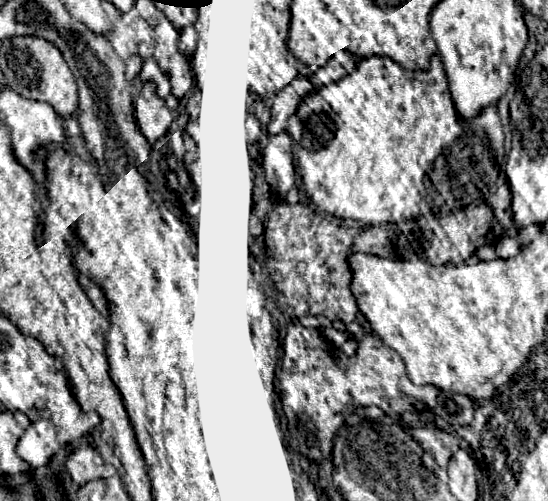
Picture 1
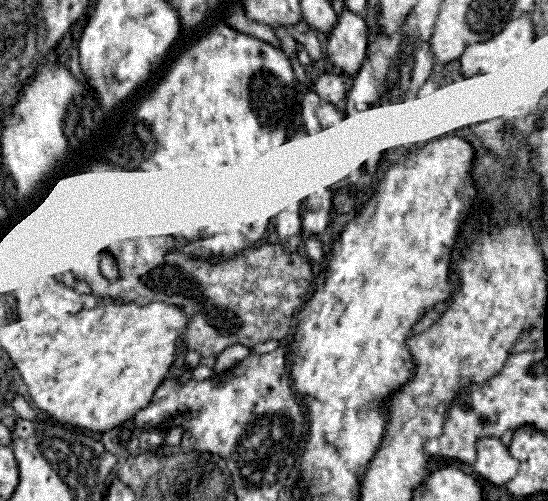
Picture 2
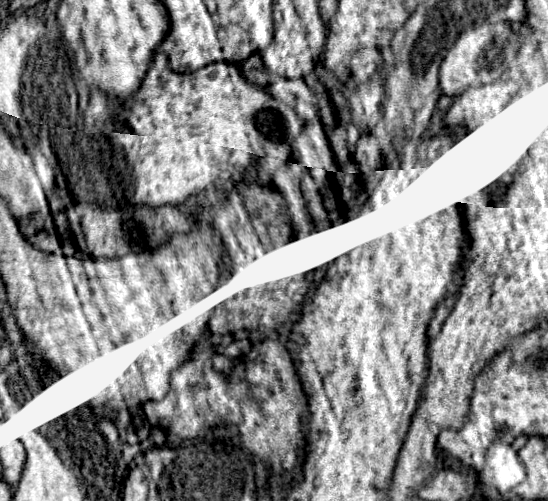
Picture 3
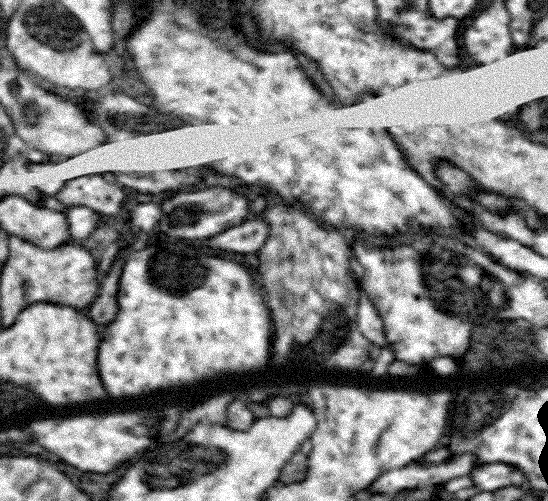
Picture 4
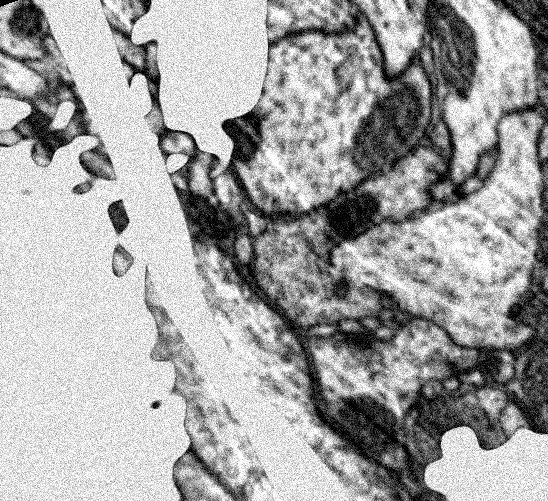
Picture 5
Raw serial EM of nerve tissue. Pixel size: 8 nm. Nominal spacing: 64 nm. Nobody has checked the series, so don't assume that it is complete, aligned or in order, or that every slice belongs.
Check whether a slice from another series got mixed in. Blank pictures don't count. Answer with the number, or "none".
none

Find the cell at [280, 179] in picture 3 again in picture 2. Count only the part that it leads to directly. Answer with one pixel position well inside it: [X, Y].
[312, 247]

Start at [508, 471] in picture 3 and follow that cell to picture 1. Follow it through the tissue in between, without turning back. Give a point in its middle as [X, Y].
[39, 445]

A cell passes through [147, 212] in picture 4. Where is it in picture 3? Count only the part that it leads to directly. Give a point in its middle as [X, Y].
[344, 139]

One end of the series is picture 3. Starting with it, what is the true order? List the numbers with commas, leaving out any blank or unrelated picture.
3, 1, 5, 2, 4

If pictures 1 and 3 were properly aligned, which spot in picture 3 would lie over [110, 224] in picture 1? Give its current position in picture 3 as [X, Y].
[426, 246]

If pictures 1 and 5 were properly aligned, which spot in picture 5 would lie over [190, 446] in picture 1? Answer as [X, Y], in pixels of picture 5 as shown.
[327, 455]

